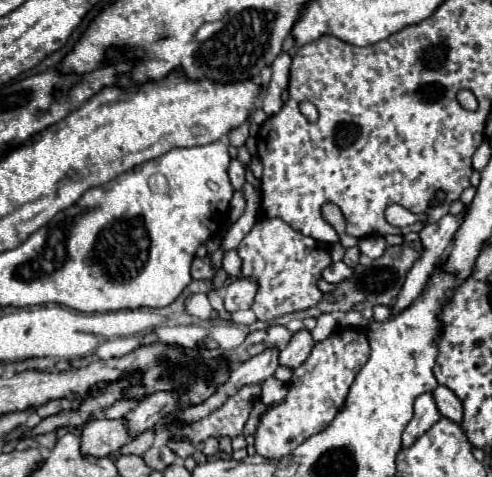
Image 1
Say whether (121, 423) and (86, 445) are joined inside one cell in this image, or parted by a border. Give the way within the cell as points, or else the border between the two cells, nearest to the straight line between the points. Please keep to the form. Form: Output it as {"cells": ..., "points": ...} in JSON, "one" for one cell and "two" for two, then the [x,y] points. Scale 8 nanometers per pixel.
{"cells":"one","points":[[117,424]]}

